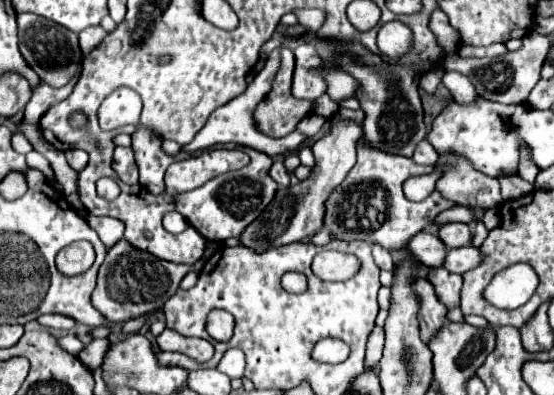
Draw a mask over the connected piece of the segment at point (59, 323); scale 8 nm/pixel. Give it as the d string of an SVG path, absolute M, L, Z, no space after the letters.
M51 313L51 315L43 315L43 317L37 317L37 321L43 325L43 327L51 327L51 329L63 329L63 331L69 331L77 325L75 319L67 317L67 315L57 315L57 313Z

